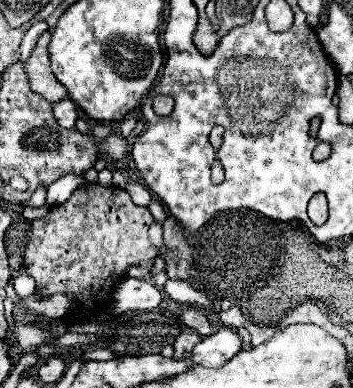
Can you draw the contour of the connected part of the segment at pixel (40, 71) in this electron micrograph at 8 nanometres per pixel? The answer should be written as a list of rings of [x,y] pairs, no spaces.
[[[43,32],[37,40],[37,46],[35,50],[31,52],[31,58],[29,58],[29,64],[25,68],[27,72],[27,78],[31,82],[31,88],[33,92],[41,94],[43,98],[47,98],[49,102],[59,102],[63,98],[67,98],[67,90],[63,88],[63,84],[59,84],[59,80],[53,76],[51,72],[51,64],[49,64],[49,52],[47,52],[47,46],[49,46],[49,32]]]

